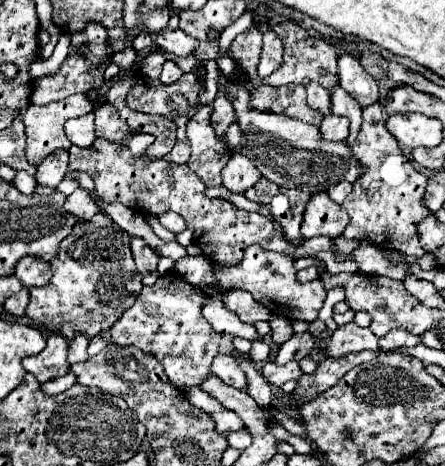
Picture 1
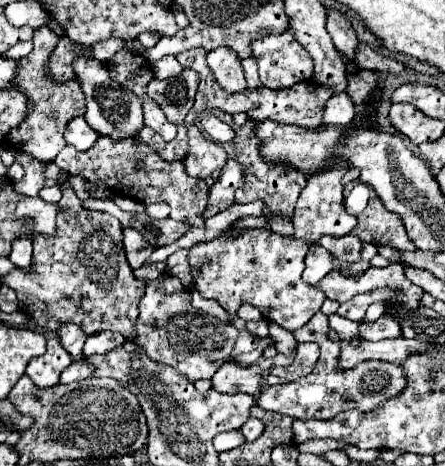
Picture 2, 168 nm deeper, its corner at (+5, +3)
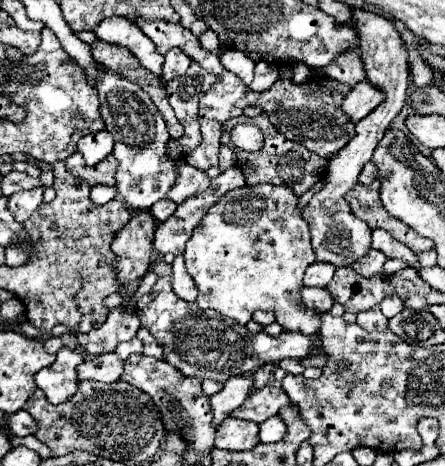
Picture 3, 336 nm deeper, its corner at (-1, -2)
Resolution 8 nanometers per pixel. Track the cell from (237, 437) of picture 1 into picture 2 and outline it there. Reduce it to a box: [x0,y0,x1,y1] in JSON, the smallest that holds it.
[240,417,264,441]

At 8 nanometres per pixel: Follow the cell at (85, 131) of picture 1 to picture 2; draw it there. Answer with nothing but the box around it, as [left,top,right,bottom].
[64,117,100,151]

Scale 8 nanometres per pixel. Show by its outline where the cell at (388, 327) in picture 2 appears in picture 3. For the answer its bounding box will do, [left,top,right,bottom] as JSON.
[356,306,388,332]

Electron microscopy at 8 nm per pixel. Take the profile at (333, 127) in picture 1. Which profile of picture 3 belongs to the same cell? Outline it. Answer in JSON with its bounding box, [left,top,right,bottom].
[342,80,382,122]

